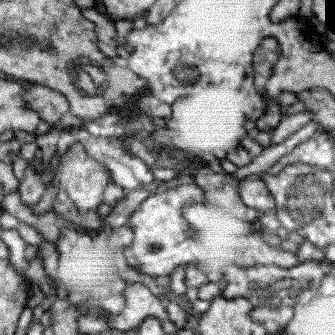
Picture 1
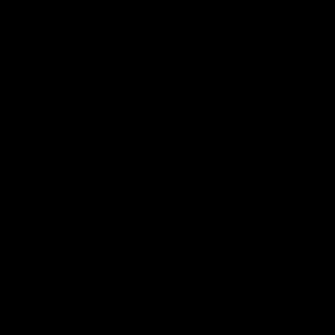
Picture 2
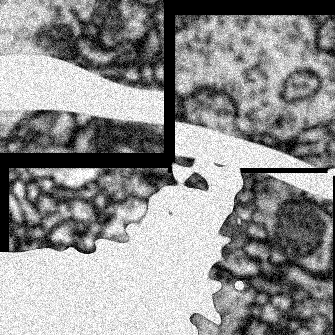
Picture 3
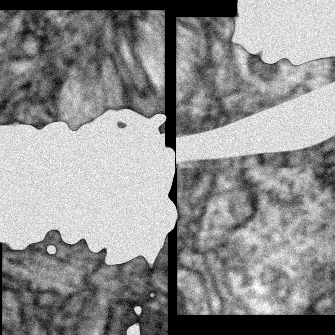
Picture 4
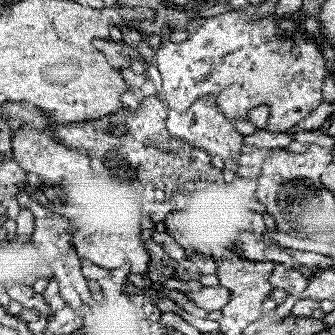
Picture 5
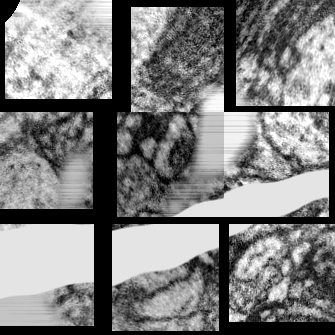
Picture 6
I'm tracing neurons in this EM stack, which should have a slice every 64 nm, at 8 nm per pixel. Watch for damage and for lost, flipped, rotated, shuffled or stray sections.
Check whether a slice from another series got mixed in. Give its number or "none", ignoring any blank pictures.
6

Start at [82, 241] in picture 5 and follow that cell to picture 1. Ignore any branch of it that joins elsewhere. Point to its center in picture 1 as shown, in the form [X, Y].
[159, 248]

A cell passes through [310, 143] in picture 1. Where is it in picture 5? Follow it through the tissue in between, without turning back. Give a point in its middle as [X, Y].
[330, 177]

